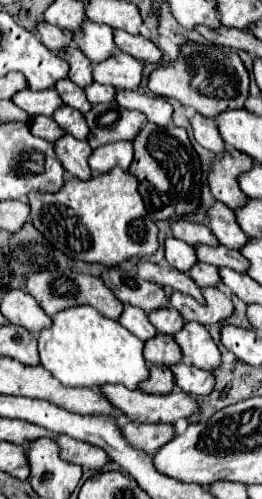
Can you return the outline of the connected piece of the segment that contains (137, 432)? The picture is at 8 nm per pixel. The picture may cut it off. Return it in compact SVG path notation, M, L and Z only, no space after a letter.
M138 421L126 423L122 431L124 431L126 441L130 441L130 445L146 453L156 453L176 433L174 425L156 425L156 423L152 425L152 423L138 423Z

